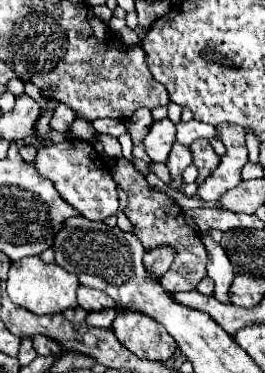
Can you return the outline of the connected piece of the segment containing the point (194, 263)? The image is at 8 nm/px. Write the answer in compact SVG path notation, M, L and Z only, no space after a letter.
M126 159L116 161L116 165L112 169L112 177L128 195L128 207L124 209L124 213L130 219L130 223L136 227L134 235L142 241L146 251L156 247L156 245L164 245L164 243L170 243L178 251L172 267L160 279L162 285L172 293L196 289L198 281L206 275L206 249L200 241L200 235L192 227L186 225L180 205L172 197L168 197L166 193L152 189L146 183L144 175L138 175L138 171L134 171L134 165Z

